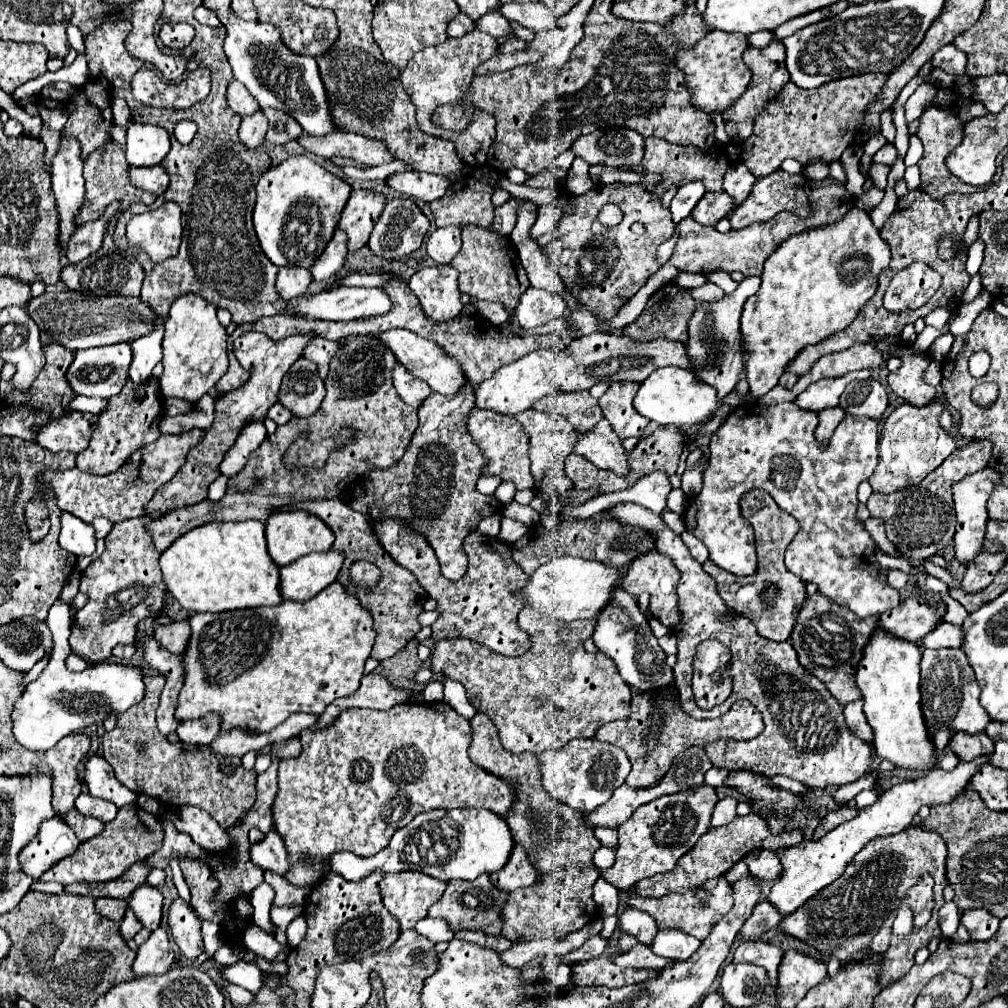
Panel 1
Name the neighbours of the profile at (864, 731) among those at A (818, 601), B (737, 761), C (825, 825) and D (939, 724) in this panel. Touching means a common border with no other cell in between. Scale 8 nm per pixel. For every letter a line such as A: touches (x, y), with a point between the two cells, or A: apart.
A: touches (852, 701)
B: touches (850, 729)
C: apart
D: apart

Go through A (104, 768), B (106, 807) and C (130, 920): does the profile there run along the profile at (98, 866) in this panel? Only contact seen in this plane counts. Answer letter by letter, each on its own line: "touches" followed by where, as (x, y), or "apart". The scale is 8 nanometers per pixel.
A: touches (126, 804)
B: touches (114, 817)
C: apart

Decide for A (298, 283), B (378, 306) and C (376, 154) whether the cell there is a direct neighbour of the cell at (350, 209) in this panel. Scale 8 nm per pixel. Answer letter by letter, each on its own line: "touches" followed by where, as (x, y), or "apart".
A: apart
B: apart
C: apart

